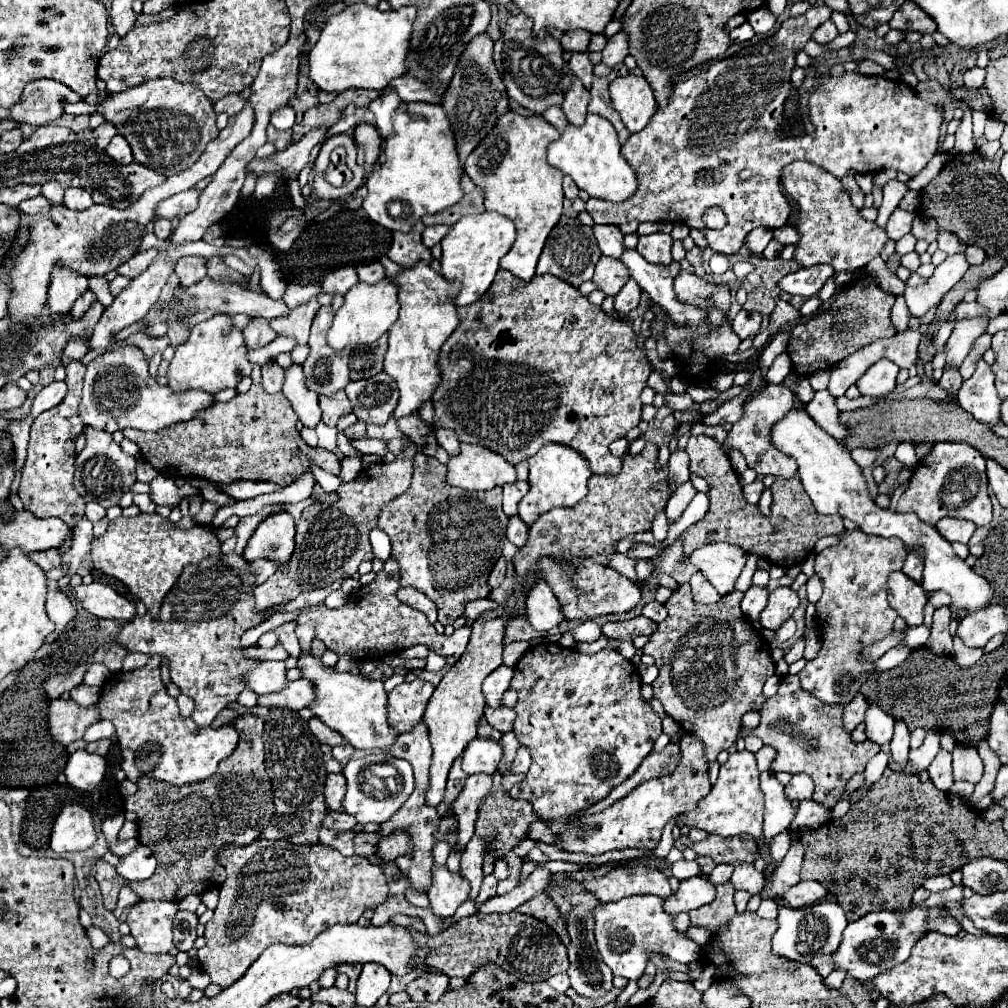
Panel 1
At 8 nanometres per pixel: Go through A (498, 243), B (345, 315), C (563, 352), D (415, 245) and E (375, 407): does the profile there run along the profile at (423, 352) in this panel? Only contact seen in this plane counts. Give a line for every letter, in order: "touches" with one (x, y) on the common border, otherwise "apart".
A: touches (455, 294)
B: touches (397, 302)
C: touches (439, 351)
D: touches (417, 262)
E: touches (397, 388)

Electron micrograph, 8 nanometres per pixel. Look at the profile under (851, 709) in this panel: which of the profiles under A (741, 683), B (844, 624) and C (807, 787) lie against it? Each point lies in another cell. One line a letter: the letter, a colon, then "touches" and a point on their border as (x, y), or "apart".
A: apart
B: touches (852, 698)
C: apart

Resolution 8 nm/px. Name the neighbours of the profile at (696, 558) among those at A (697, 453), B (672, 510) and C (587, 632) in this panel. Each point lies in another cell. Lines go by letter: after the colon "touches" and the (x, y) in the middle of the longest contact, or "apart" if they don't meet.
A: touches (720, 542)
B: apart
C: apart

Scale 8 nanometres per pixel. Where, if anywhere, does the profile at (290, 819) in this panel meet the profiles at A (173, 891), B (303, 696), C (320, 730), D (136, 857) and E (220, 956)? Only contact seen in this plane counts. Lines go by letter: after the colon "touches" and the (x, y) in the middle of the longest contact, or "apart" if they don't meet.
A: touches (268, 779)
B: touches (284, 708)
C: touches (311, 732)
D: apart
E: touches (288, 842)

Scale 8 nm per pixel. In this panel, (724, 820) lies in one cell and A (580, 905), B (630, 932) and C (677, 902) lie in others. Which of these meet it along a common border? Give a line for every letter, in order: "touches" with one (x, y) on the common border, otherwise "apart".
A: apart
B: apart
C: apart

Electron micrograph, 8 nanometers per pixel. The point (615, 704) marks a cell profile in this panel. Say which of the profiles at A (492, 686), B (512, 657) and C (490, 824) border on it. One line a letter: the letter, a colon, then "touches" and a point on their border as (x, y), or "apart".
A: touches (512, 677)
B: touches (522, 656)
C: touches (529, 804)

